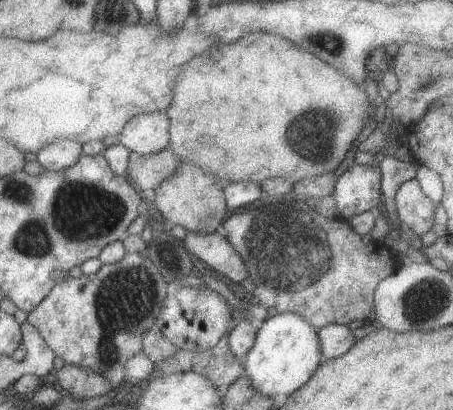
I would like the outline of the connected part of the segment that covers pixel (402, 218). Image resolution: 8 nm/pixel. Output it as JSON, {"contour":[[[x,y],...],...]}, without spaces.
{"contour":[[[417,178],[405,181],[396,192],[395,203],[390,210],[402,224],[419,237],[434,225],[434,209],[437,205],[422,191]]]}

